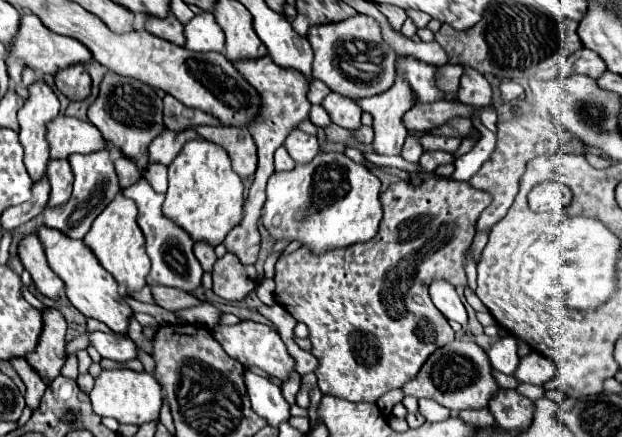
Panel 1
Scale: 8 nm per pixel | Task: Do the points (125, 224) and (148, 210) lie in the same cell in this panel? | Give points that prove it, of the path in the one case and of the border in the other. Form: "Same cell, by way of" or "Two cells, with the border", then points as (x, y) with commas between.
Two cells, with the border (121, 192), (125, 197), (132, 199), (138, 209), (136, 220), (145, 236), (147, 255), (151, 258), (152, 263), (151, 272), (148, 276), (149, 284)

